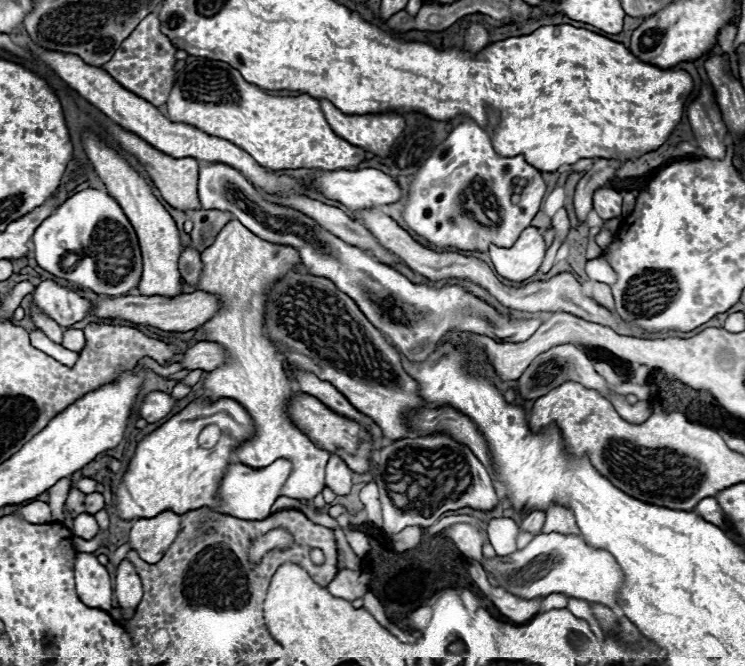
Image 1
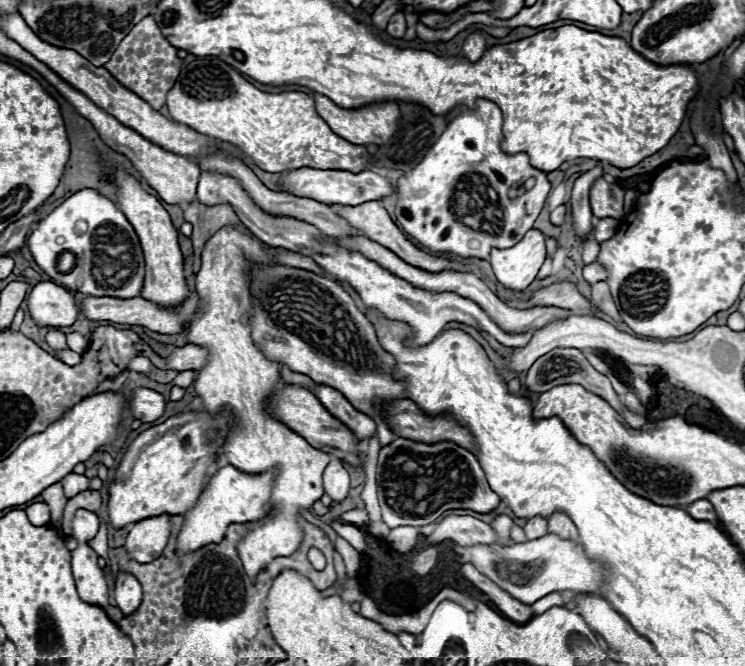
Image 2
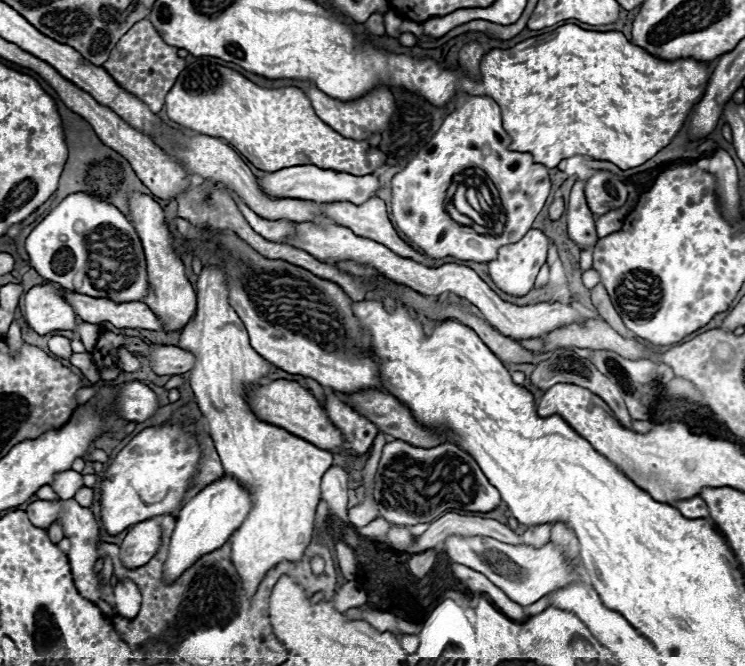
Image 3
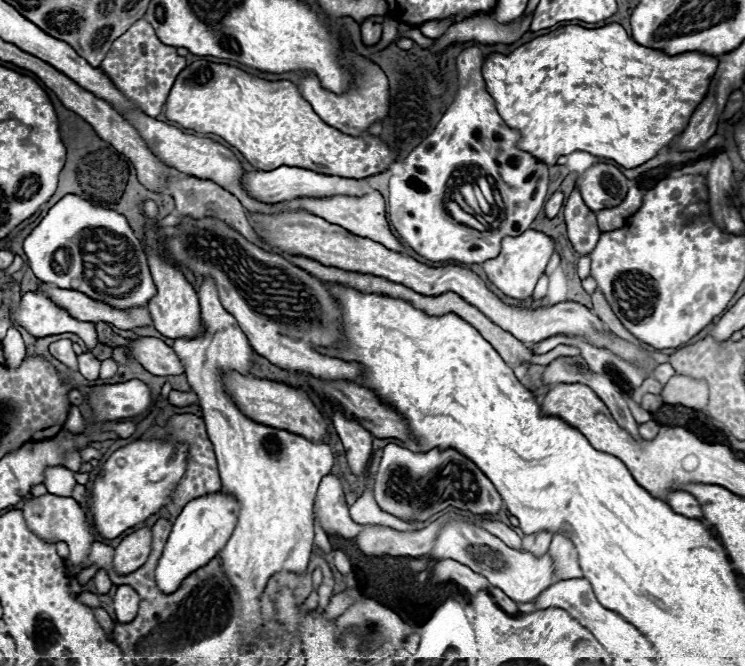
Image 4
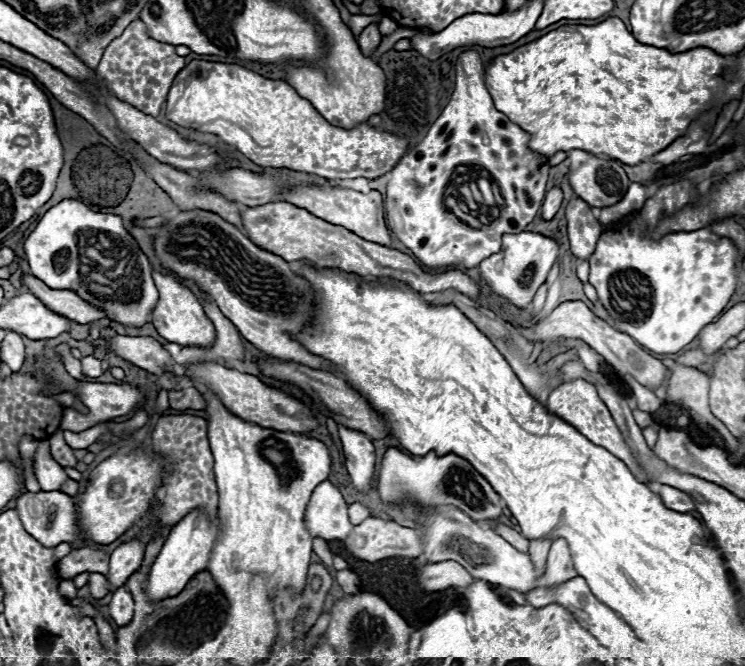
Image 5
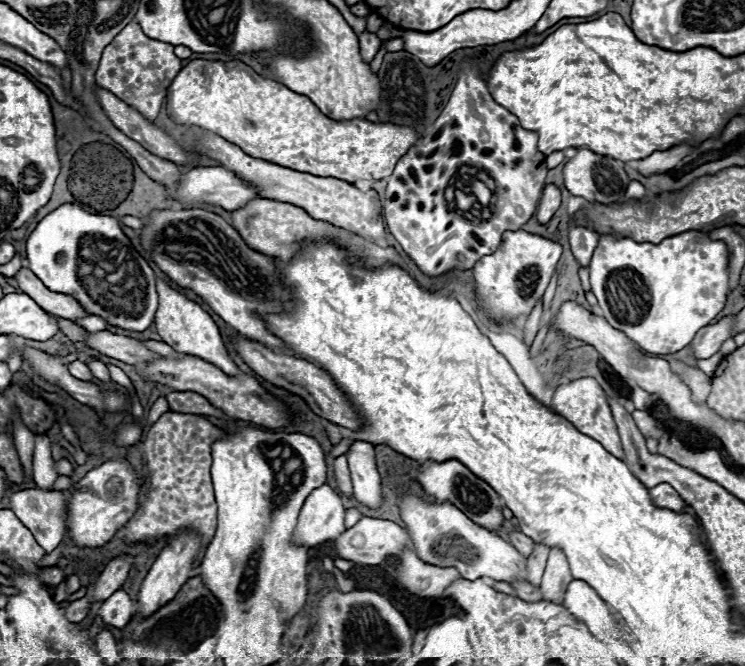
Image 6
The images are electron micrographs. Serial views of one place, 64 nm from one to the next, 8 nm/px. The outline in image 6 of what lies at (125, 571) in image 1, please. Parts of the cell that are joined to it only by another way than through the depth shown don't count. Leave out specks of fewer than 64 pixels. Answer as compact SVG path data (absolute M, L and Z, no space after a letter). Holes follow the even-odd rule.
M116 590L98 608L98 616L102 618L104 624L110 624L110 626L122 630L132 618L132 600L130 600L130 596L124 590Z

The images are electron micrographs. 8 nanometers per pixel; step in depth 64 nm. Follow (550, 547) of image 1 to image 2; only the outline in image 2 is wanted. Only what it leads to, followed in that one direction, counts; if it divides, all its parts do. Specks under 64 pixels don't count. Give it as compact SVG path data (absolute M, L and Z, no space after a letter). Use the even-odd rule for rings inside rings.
M546 534L536 542L524 542L512 546L498 546L498 544L460 546L454 542L452 550L460 564L476 566L484 576L488 576L512 598L524 604L534 604L536 600L544 598L550 592L584 592L602 596L600 592L600 584L604 580L602 566L588 560L580 544L556 538L554 534Z

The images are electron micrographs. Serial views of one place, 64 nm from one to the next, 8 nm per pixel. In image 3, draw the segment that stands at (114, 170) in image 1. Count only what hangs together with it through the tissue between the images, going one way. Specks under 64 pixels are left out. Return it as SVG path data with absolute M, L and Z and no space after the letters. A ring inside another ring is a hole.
M132 194L132 198L128 202L130 202L130 218L144 244L146 262L148 262L150 292L148 292L148 298L144 298L144 302L160 318L164 332L180 332L192 322L192 318L196 314L196 292L184 274L182 260L174 252L172 234L168 232L160 204L154 202L146 194Z

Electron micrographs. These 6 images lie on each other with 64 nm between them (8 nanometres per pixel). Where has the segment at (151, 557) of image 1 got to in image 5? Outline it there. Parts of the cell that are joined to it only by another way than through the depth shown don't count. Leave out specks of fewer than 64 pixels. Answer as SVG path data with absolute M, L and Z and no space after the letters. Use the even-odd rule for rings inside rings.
M140 538L118 546L110 556L110 566L106 574L108 592L114 592L120 586L124 586L124 582L140 568L142 558L144 558L144 544Z

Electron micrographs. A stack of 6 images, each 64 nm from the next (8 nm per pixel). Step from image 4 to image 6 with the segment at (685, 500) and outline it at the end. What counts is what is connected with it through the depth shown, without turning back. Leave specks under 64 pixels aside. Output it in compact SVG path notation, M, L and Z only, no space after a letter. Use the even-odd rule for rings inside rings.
M658 484L658 486L650 488L648 492L650 492L650 498L652 498L652 504L658 506L658 508L680 512L686 506L684 500L676 494L676 490L672 490L672 486L668 486L668 484Z

